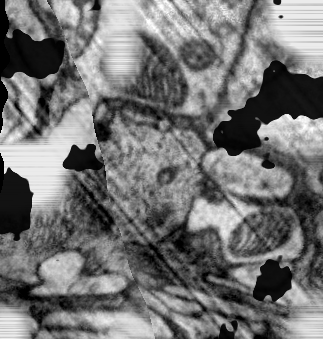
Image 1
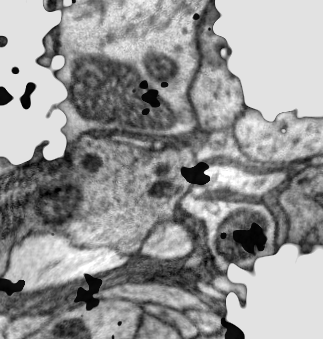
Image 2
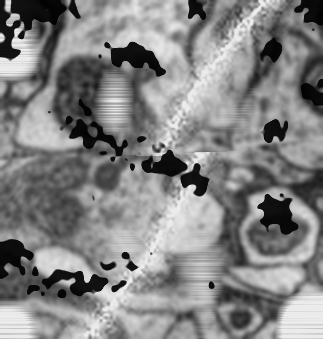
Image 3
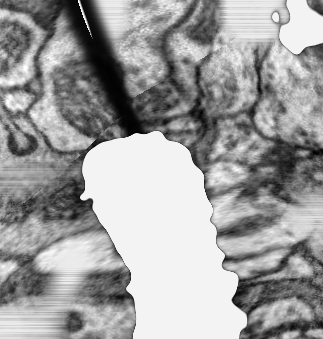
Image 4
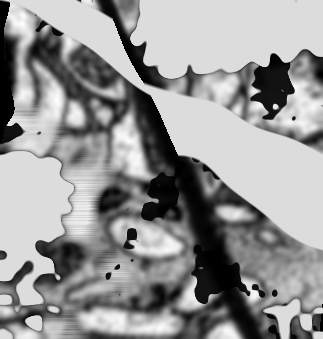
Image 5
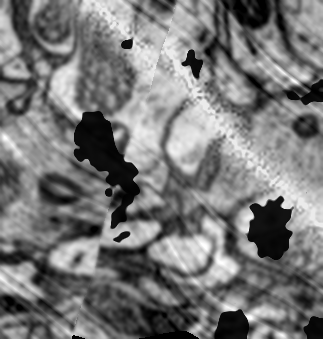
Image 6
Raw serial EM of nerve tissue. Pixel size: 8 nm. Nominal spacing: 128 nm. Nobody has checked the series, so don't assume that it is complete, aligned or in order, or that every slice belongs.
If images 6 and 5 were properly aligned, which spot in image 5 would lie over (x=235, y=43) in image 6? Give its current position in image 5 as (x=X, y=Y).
(x=246, y=88)

